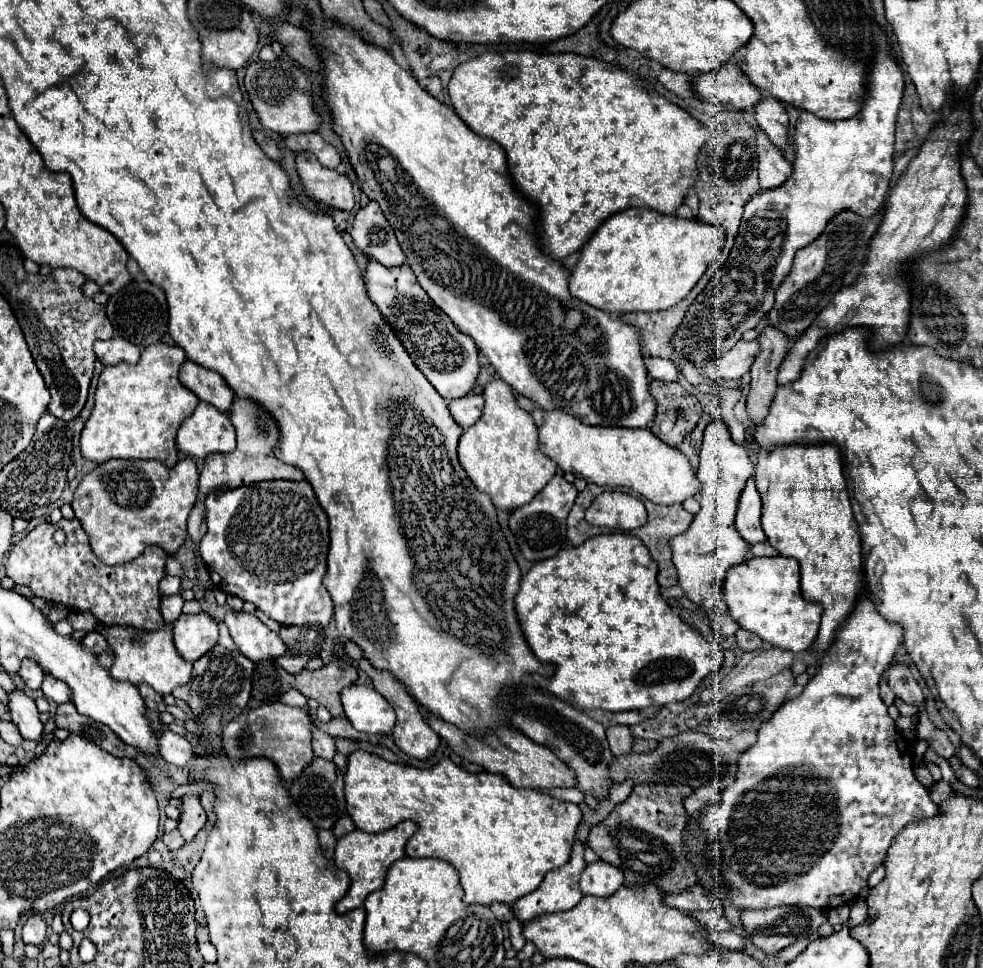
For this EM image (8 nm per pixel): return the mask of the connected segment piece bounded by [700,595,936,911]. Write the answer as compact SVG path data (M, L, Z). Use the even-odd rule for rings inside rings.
M864 595L864 603L860 603L860 611L844 623L840 629L840 639L836 639L836 647L832 649L832 655L824 655L820 671L810 679L810 683L804 687L804 691L792 699L786 701L770 721L762 723L758 729L758 741L746 749L738 759L738 771L734 777L734 783L722 789L722 799L718 803L708 803L700 811L700 831L704 845L708 847L704 855L712 855L712 849L718 847L722 857L724 873L722 877L728 881L728 899L736 909L770 909L780 905L796 905L796 907L814 907L822 911L830 911L834 907L850 903L854 897L858 897L860 889L868 885L868 875L876 865L884 863L886 851L890 847L890 841L896 837L896 833L908 825L914 819L926 819L936 813L936 803L930 799L930 791L914 777L914 763L912 763L912 747L908 747L908 741L896 731L894 719L888 715L888 707L880 699L878 681L886 667L892 663L896 651L902 645L902 631L898 625L892 625L884 621L884 617L872 607L872 601Z

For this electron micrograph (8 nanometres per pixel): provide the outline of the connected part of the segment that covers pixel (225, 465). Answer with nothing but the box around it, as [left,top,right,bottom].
[188,397,306,593]

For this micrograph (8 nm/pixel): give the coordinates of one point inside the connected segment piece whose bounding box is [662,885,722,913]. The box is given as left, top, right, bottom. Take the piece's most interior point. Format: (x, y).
(694, 898)

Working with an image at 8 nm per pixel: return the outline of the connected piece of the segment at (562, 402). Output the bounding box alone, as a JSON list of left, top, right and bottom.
[310,17,656,427]

